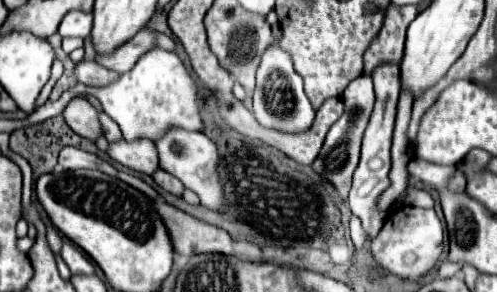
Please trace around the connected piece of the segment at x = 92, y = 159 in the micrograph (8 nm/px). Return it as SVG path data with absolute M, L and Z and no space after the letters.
M64 147L62 153L60 153L60 159L58 163L68 169L68 171L76 171L76 169L98 169L106 175L112 175L116 177L118 171L104 159L100 159L98 155L94 153L88 153L88 151L82 151L78 147Z

